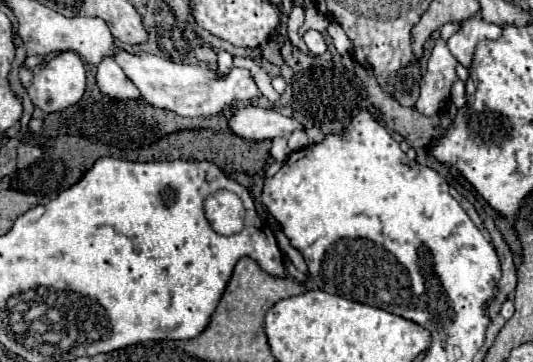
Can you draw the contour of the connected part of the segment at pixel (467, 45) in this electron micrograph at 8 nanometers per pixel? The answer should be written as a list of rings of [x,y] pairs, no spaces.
[[[474,16],[460,24],[460,30],[448,40],[448,48],[460,64],[468,66],[472,60],[472,54],[474,54],[474,46],[480,40],[486,40],[486,38],[494,40],[500,34],[502,34],[502,26],[486,22],[480,16]]]

